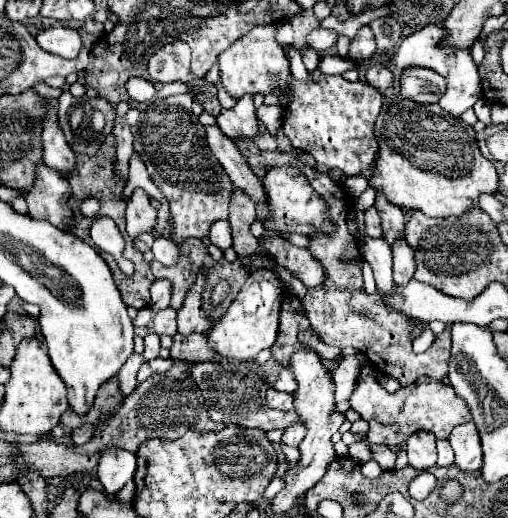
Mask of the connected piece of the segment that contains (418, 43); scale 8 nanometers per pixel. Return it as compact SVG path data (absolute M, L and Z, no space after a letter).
M427 25L415 33L411 33L409 37L405 37L399 45L399 49L395 51L391 63L399 69L409 69L409 67L427 67L437 71L439 75L443 75L447 79L447 91L441 97L439 105L453 117L459 117L461 113L465 113L467 109L471 109L481 97L483 97L483 89L481 89L481 79L479 79L479 71L477 65L471 59L471 53L455 53L455 49L437 49L437 41L441 41L441 33L445 33L441 27L435 25Z

